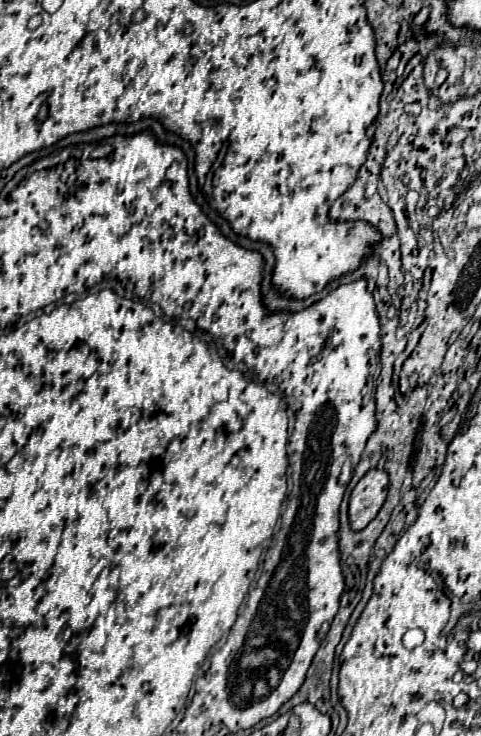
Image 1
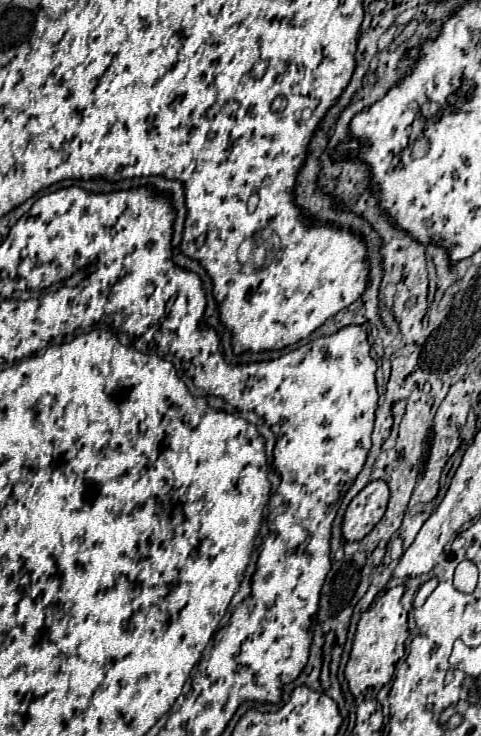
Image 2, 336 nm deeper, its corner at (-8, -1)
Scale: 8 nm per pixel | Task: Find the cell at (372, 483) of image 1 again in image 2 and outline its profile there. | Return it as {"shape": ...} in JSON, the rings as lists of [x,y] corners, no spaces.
{"shape":[[[374,480],[366,484],[346,508],[342,522],[342,538],[346,542],[362,540],[384,516],[388,498],[390,490],[384,480]]]}

